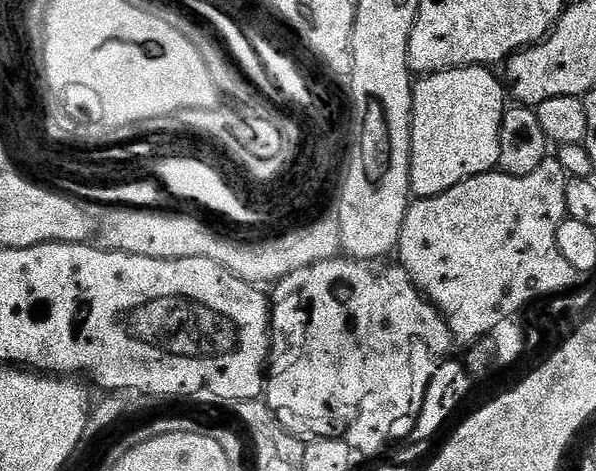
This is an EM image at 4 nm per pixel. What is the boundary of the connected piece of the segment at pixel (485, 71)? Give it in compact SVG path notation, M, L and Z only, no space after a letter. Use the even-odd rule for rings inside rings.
M469 65L462 69L444 69L437 73L429 73L414 82L411 95L411 191L416 198L436 197L453 187L457 187L457 183L468 181L470 177L476 177L482 173L492 172L498 166L499 132L501 131L501 123L505 112L505 104L503 105L503 89L505 93L505 85L504 82L502 85L491 73L494 72L490 68Z

